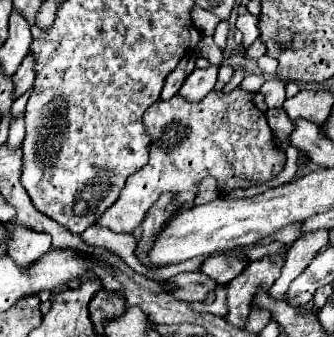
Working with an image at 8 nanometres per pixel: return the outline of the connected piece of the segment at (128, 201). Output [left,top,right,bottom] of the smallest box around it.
[98,87,284,233]

